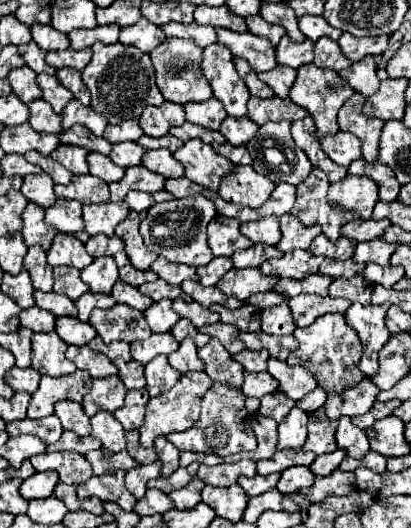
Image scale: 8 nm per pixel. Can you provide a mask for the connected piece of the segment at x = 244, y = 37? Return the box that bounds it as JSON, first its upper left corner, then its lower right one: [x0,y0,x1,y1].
[216,29,278,71]

